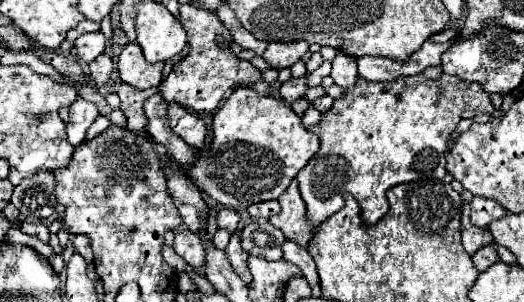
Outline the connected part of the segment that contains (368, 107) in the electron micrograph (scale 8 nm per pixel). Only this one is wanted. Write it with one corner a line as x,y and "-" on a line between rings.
424,74
418,76
404,76
390,82
368,82
358,76
356,84
352,88
344,90
346,96
334,100
332,108
322,114
322,120
316,126
310,126
308,130
314,132
320,138
320,150
302,172
298,172
296,180
300,184
302,198
308,206
308,216
312,228
322,224
328,216
338,212
342,208
344,198
340,194
348,192
352,194
360,208
362,208
362,220
372,226
376,224
388,210
386,190
410,180
418,178
444,178
446,176
446,162
444,154
448,148
448,136
454,132
454,128
460,122
460,114
464,110
478,108
478,112
492,114
496,108
492,106
490,94
482,90
480,84
470,84
466,80
458,80
456,76
442,74
438,80
430,80

